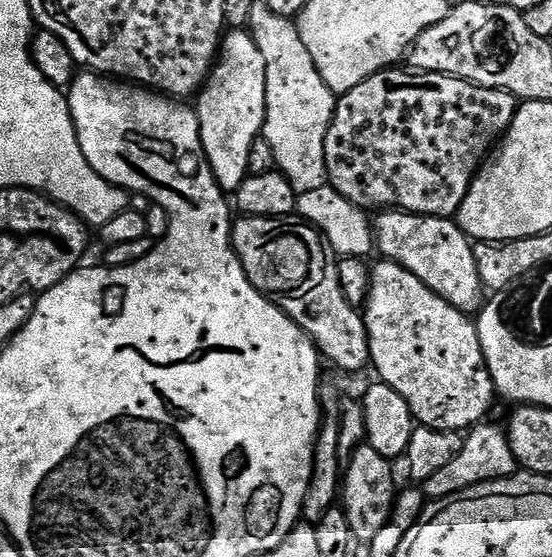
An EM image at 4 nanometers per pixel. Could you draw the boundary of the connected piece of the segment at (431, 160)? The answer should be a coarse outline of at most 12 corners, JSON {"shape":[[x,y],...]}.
{"shape":[[382,69],[337,97],[327,185],[459,215],[518,99]]}

